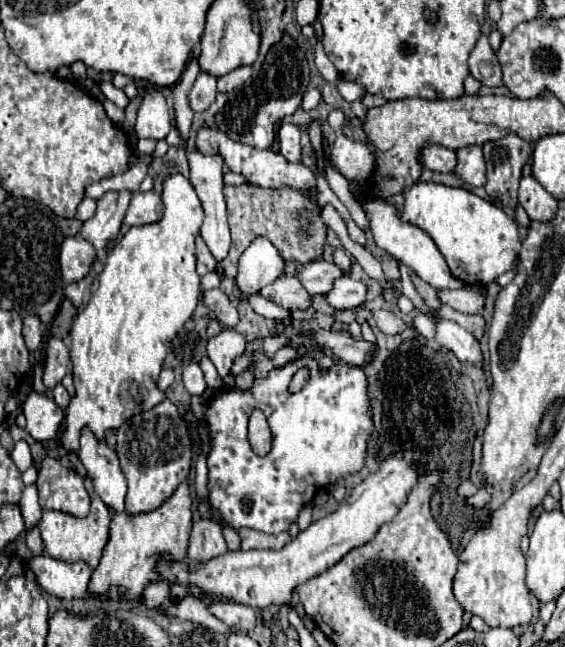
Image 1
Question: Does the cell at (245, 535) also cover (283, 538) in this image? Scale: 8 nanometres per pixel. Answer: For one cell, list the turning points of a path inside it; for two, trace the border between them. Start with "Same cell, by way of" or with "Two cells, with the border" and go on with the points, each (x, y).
Same cell, by way of (280, 541)

